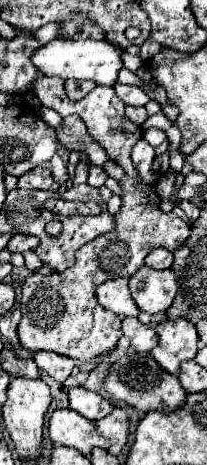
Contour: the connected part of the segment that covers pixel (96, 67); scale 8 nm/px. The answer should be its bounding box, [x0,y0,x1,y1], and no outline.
[32,39,124,85]

